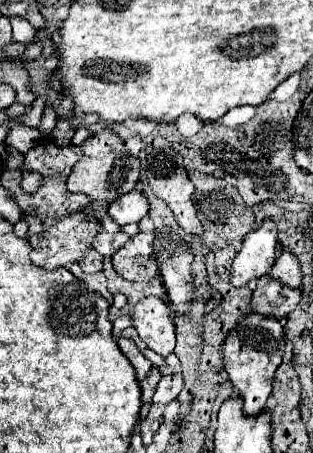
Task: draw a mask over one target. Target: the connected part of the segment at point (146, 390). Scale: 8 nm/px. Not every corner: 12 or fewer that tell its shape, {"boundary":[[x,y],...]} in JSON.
{"boundary":[[159,371],[151,373],[139,383],[143,407],[139,421],[143,421],[151,409],[151,397],[155,393]]}

